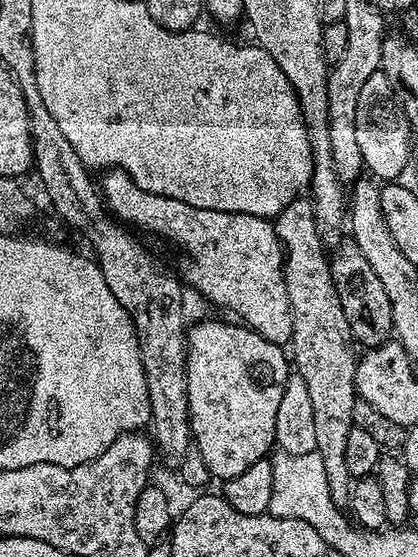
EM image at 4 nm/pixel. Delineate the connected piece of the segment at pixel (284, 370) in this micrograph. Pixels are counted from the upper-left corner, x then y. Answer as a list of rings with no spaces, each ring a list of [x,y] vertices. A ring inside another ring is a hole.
[[[208,319],[205,323],[196,323],[187,328],[186,331],[186,358],[188,361],[188,420],[192,426],[192,438],[194,445],[202,453],[202,461],[206,461],[206,469],[209,476],[218,477],[223,481],[230,477],[238,477],[238,473],[246,473],[250,465],[257,463],[259,459],[265,458],[273,450],[276,442],[276,422],[278,421],[278,404],[282,401],[284,386],[290,374],[290,359],[285,348],[271,343],[252,330],[249,326],[241,325],[239,322],[219,323],[216,319]]]

